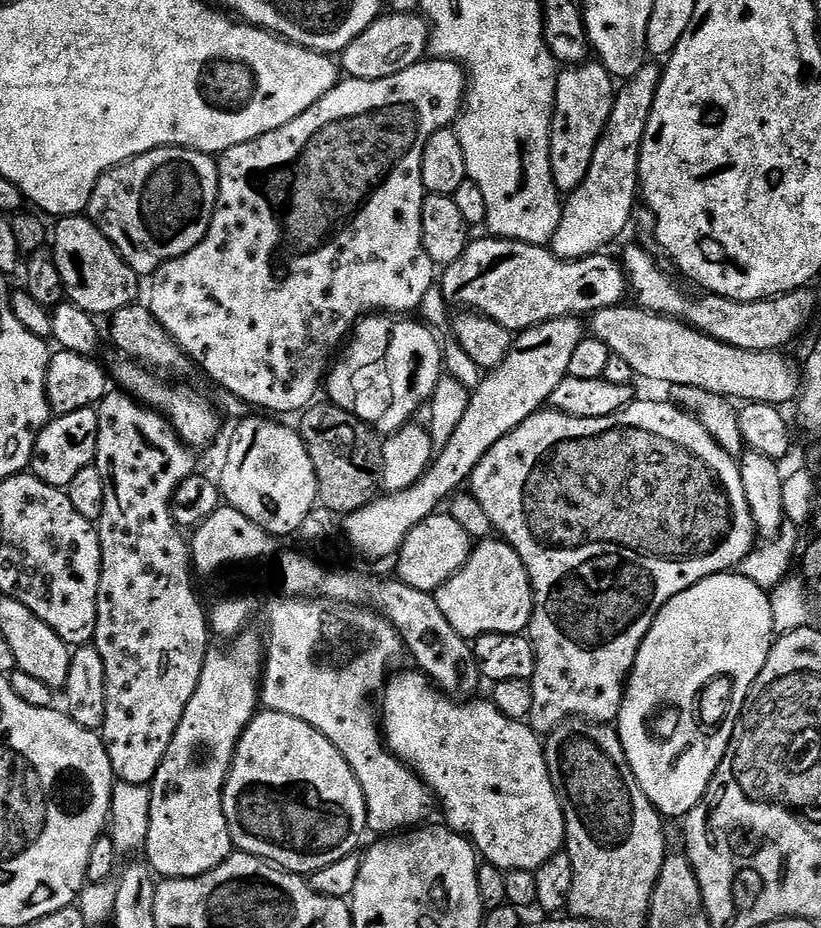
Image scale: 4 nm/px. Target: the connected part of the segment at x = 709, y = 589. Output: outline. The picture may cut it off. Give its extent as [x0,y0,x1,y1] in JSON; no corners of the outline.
[614,572,773,817]

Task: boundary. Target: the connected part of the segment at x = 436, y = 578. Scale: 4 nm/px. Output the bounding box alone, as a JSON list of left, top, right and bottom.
[394,514,474,593]

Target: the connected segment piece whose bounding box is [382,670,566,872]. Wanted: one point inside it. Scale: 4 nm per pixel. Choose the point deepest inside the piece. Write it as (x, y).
(489, 772)

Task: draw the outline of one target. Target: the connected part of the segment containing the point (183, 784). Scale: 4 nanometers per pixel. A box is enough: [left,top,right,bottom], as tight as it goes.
[146,630,264,878]

